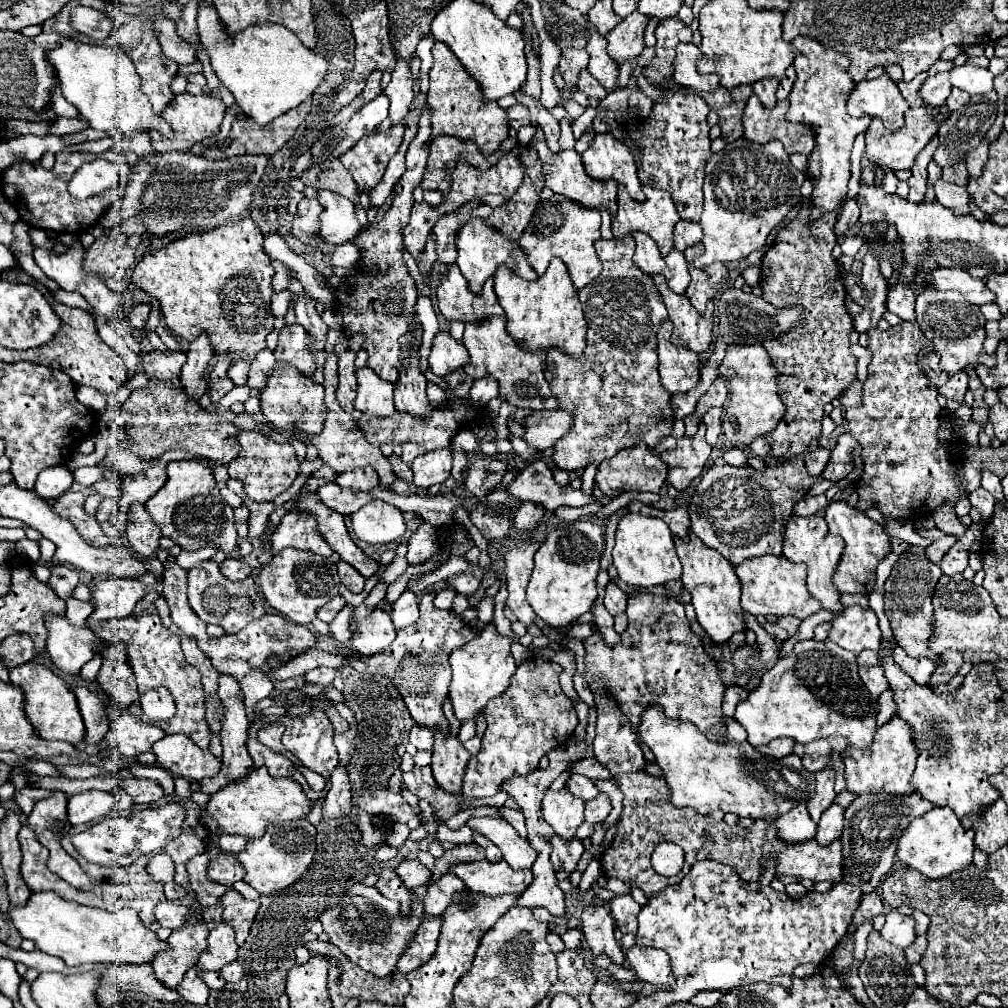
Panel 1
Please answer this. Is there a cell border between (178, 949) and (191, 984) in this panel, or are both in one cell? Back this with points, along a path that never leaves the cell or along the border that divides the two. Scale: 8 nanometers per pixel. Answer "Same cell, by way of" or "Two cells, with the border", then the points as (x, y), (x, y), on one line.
Two cells, with the border (176, 990), (176, 987), (178, 987), (178, 985), (182, 982), (184, 975), (186, 975), (186, 973), (190, 971), (192, 967), (197, 967)

